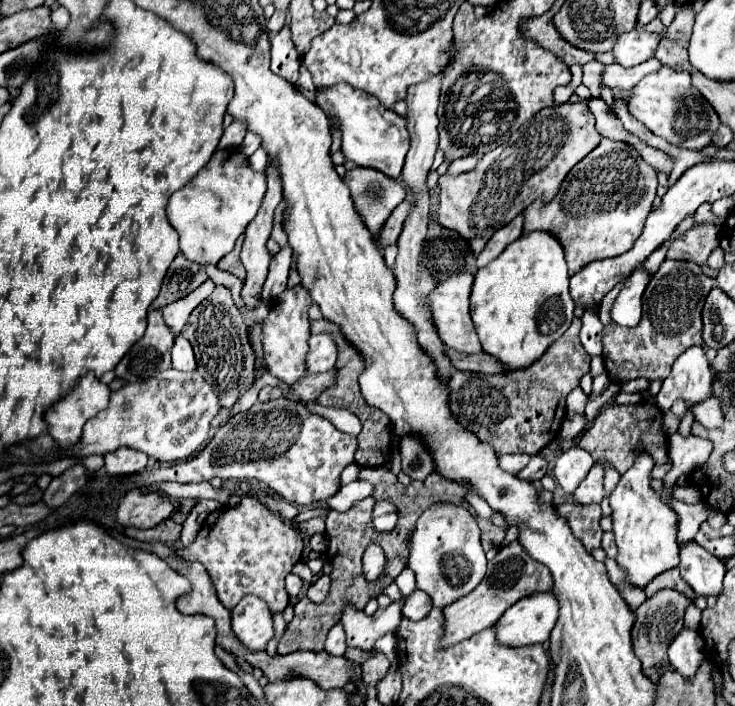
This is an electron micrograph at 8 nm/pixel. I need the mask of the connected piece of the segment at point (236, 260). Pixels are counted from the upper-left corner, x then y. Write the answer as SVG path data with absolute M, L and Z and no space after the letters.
M242 237L236 241L236 245L234 245L234 249L226 255L226 257L222 257L220 259L220 263L216 265L220 271L228 271L228 273L232 273L232 275L236 275L236 277L240 277L240 279L244 279L246 277L246 273L244 273L244 265L240 263L240 247L242 247Z

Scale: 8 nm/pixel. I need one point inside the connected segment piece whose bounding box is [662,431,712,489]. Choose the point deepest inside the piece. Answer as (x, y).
(687, 453)

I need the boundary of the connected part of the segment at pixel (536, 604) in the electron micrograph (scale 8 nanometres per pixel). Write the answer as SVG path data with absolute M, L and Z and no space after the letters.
M536 593L516 601L496 623L496 643L508 647L536 645L550 639L558 619L558 601L552 593Z

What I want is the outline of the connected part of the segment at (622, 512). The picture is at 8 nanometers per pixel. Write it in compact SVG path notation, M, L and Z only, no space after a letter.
M642 453L634 465L622 475L618 487L612 491L610 495L610 505L614 509L612 513L612 521L614 521L614 535L616 535L616 547L618 547L618 555L616 555L616 563L620 569L626 571L626 585L632 587L640 587L644 589L656 575L678 567L678 545L676 545L676 521L678 515L676 511L672 511L666 503L662 503L660 495L650 487L650 469L654 467L654 461L648 453Z

